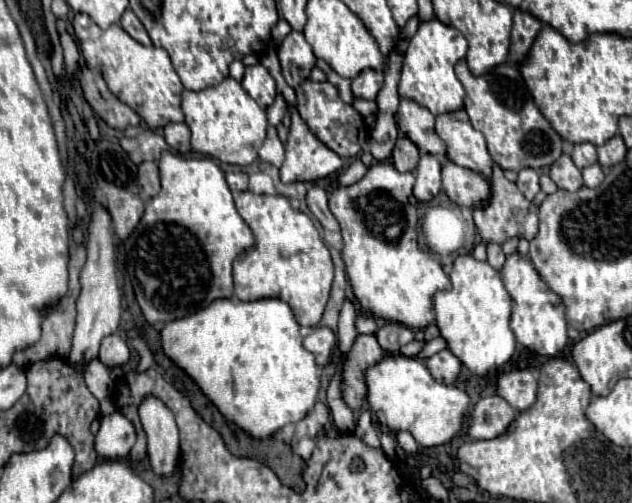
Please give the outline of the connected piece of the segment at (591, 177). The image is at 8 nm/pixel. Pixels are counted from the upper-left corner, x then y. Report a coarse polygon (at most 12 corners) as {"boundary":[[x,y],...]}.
{"boundary":[[600,164],[582,170],[584,184],[596,188],[602,182],[604,172]]}

